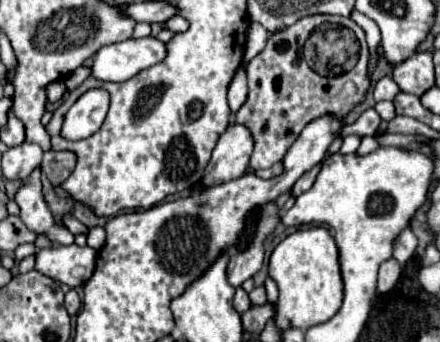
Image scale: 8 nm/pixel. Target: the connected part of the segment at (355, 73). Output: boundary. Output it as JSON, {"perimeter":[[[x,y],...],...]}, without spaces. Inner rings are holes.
{"perimeter":[[[306,16],[302,20],[298,20],[294,26],[272,34],[268,38],[266,48],[262,50],[262,54],[258,54],[256,58],[250,60],[250,64],[244,64],[246,74],[248,74],[248,100],[246,104],[234,114],[232,122],[242,124],[250,130],[252,138],[254,138],[254,152],[250,156],[248,166],[252,170],[258,168],[270,168],[274,162],[280,162],[286,154],[286,150],[292,146],[292,142],[298,138],[298,134],[302,132],[302,126],[306,126],[306,122],[332,112],[340,118],[344,118],[358,102],[362,102],[364,92],[368,88],[368,46],[366,46],[366,38],[364,38],[364,30],[352,22],[340,16]],[[324,22],[346,22],[358,42],[360,42],[360,60],[358,64],[336,78],[324,78],[318,76],[316,72],[310,70],[310,66],[306,64],[304,56],[302,56],[302,46],[308,38],[308,34]],[[248,66],[250,66],[250,74],[248,74]],[[274,118],[274,120],[272,120]]]}

